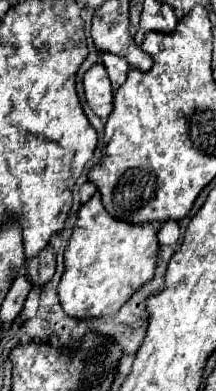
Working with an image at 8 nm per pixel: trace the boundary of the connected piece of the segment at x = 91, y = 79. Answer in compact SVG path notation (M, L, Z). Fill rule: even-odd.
M101 62L85 72L83 86L85 86L85 96L87 96L91 110L97 116L107 118L113 110L113 88L109 82L107 70Z

